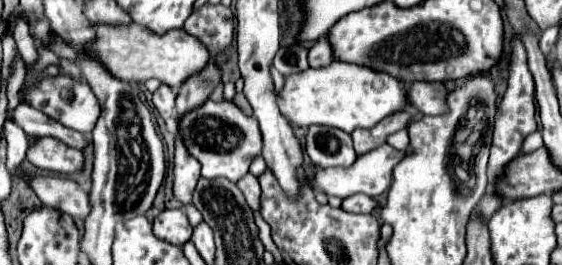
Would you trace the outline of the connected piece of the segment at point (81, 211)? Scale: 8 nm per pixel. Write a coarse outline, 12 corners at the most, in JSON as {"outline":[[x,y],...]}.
{"outline":[[32,177],[46,207],[86,219],[90,193],[68,177]]}

